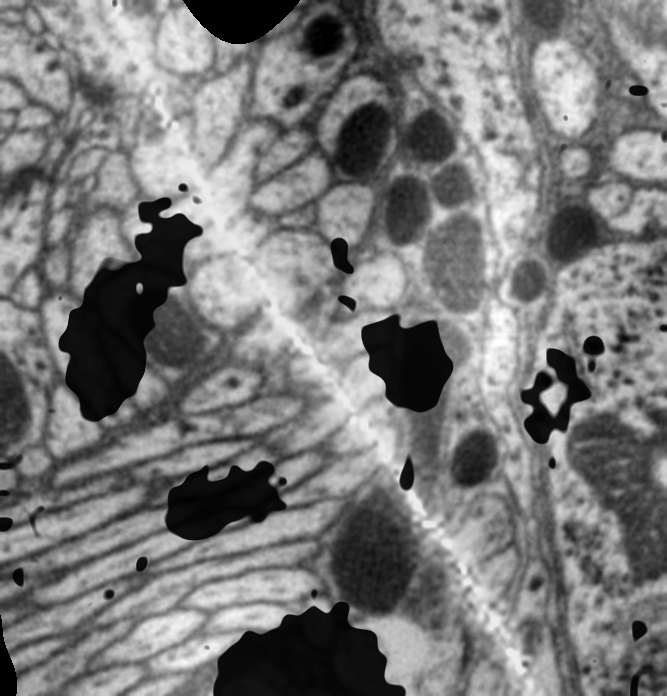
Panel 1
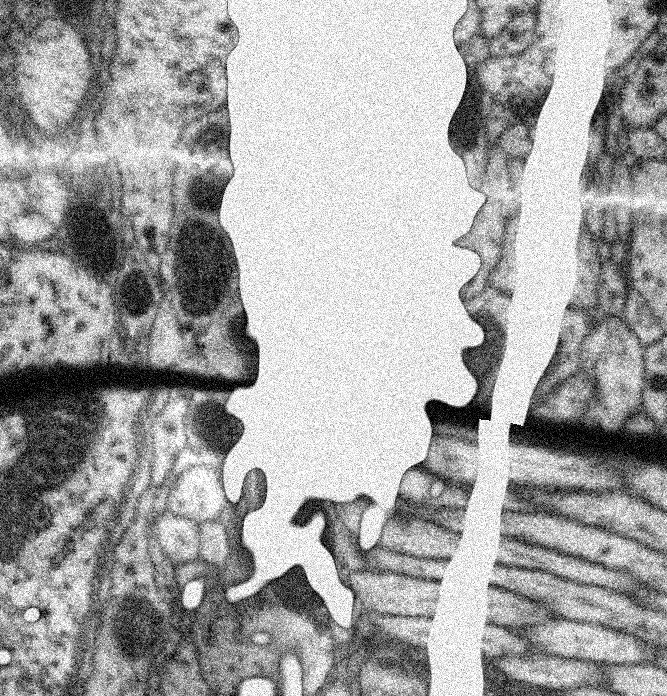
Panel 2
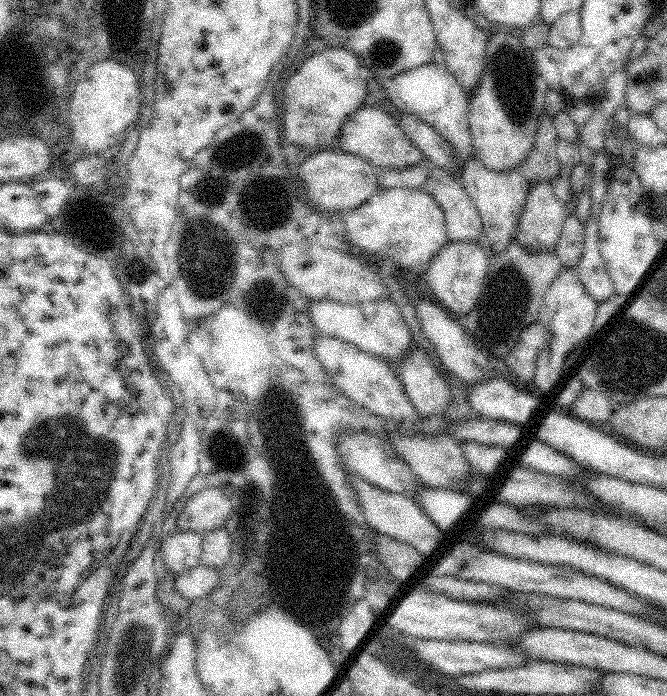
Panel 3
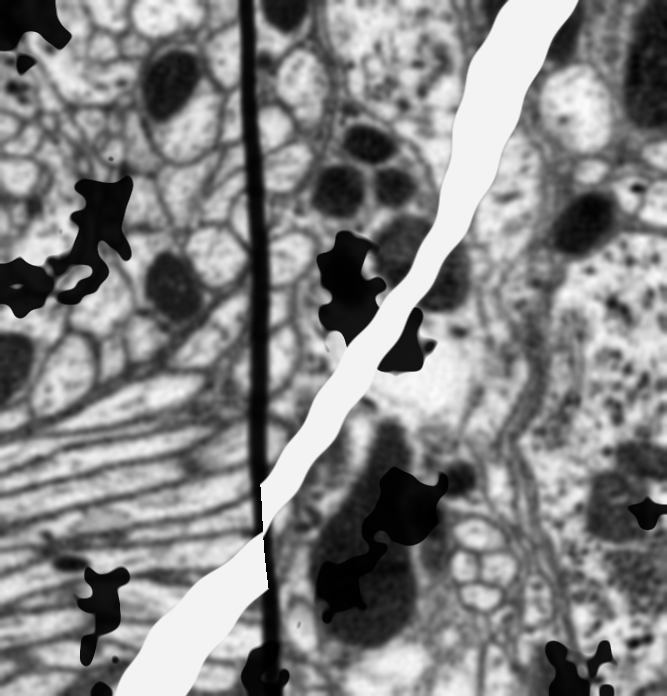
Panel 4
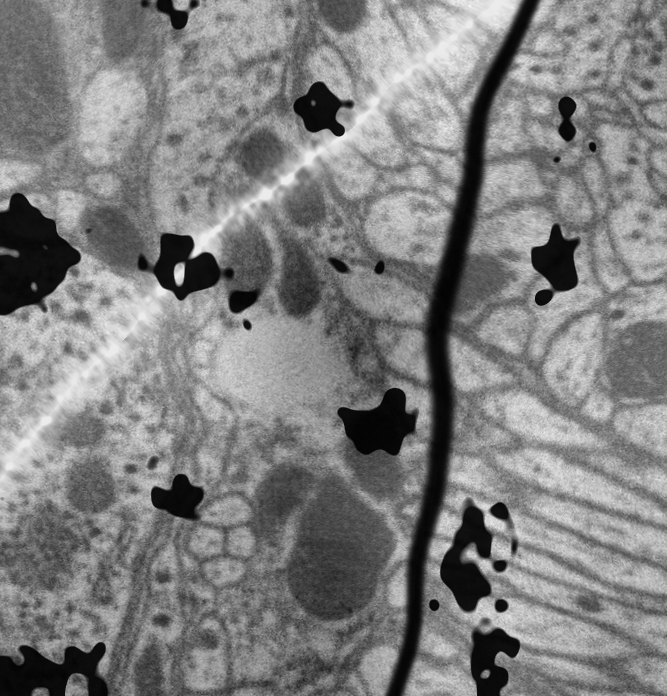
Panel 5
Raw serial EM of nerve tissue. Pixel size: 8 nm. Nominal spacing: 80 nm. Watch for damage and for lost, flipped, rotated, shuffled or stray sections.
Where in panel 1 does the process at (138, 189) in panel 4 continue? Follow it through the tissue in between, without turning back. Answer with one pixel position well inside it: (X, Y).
(95, 258)

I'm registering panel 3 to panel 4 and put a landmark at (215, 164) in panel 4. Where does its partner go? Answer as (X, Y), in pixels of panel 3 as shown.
(467, 162)

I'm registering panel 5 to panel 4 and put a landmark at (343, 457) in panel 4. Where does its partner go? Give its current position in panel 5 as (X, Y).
(366, 462)

